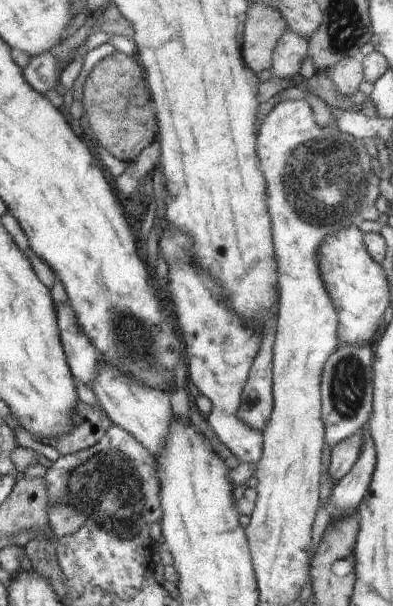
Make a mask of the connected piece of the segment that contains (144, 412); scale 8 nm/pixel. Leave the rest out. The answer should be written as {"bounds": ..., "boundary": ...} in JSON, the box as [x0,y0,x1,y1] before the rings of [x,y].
{"bounds":[92,357,175,459],"boundary":[[[99,357],[98,367],[92,378],[93,393],[102,411],[115,426],[127,431],[147,449],[151,457],[159,459],[163,451],[163,441],[169,435],[171,421],[175,419],[172,411],[170,394],[147,389],[145,385],[137,384],[131,378],[124,376],[117,368],[110,366],[107,360]]]}

